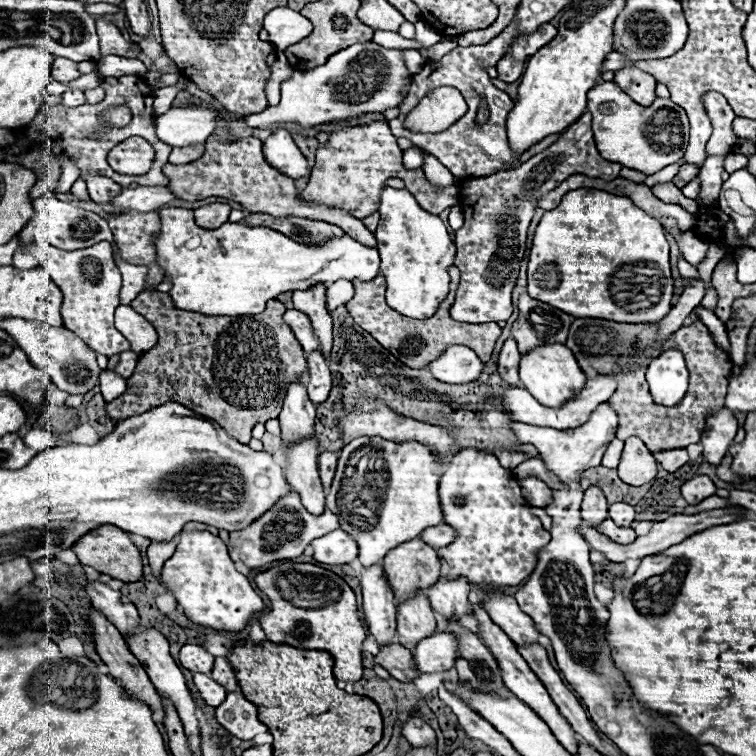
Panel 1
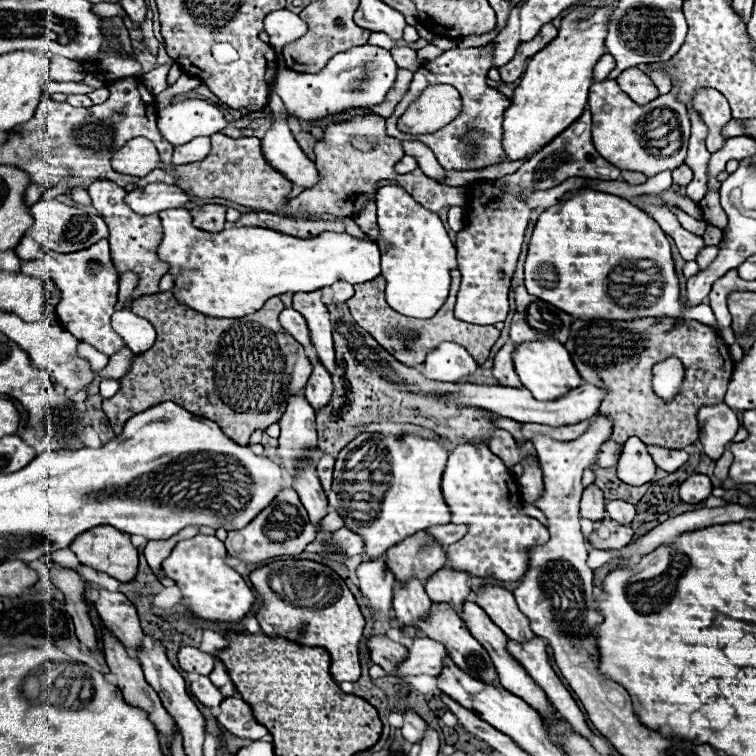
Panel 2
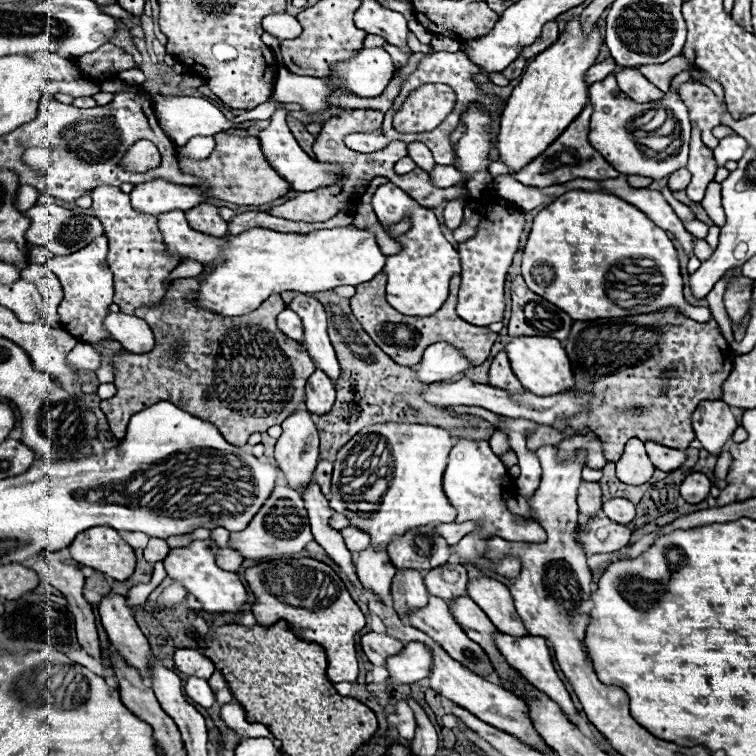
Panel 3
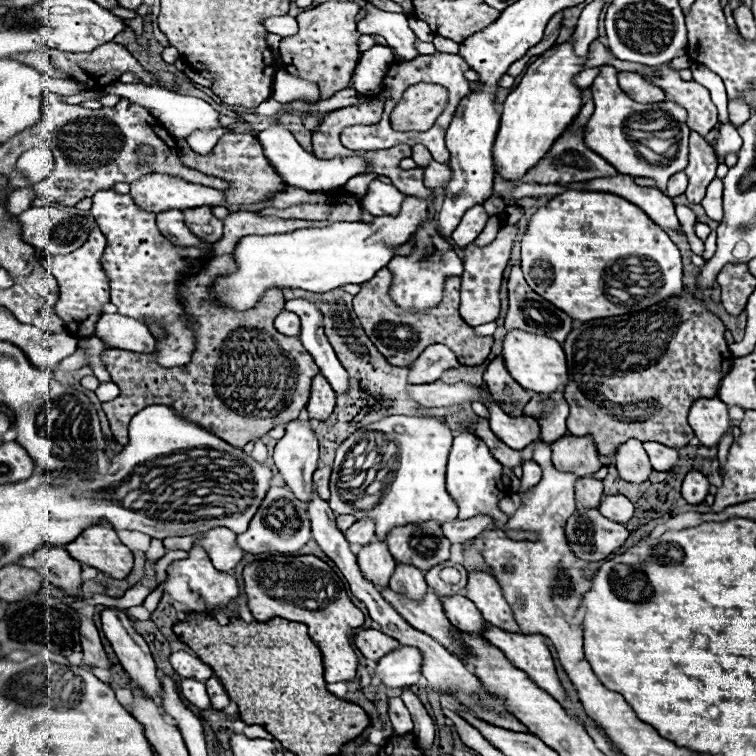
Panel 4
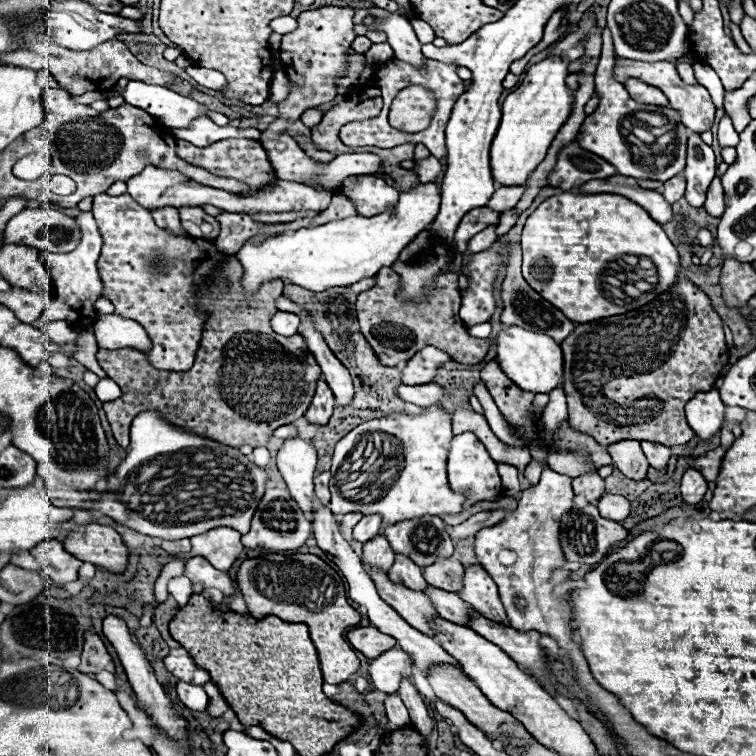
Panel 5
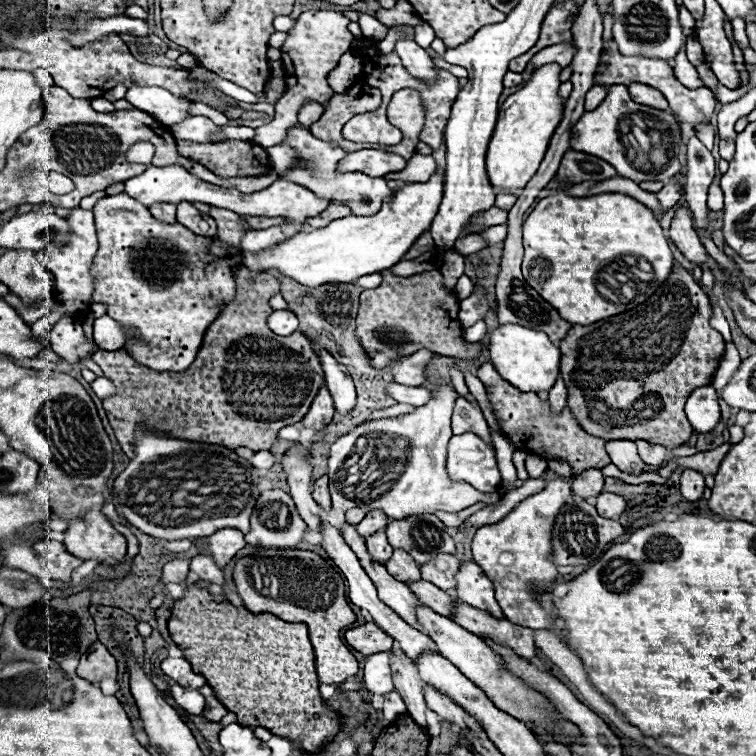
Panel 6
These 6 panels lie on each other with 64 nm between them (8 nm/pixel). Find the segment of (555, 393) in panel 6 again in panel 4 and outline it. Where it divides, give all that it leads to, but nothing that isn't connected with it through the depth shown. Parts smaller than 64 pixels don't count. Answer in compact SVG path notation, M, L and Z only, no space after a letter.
M556 392L556 394L550 394L550 398L556 402L554 410L550 412L548 418L544 418L540 422L540 438L544 442L554 442L558 438L562 438L566 434L566 418L568 418L568 404L562 396L562 392Z

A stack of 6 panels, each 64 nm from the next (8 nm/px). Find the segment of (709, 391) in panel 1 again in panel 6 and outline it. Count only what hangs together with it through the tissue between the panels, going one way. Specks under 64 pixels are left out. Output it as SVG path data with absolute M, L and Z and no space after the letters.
M674 264L670 278L656 290L654 298L634 310L604 318L588 326L572 326L566 338L560 340L560 374L568 386L568 408L578 426L588 434L606 442L616 438L648 440L666 448L680 446L692 436L692 426L686 420L684 404L692 390L710 386L714 372L724 356L724 338L710 326L712 306L706 292L694 282L680 264Z

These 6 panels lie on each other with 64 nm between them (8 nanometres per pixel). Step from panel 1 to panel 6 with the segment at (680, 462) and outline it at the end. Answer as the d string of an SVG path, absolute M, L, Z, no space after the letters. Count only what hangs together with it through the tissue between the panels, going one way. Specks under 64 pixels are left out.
M636 442L638 446L638 454L640 458L646 462L646 464L652 464L652 466L660 466L666 462L666 448L660 446L660 444L650 444L650 442Z

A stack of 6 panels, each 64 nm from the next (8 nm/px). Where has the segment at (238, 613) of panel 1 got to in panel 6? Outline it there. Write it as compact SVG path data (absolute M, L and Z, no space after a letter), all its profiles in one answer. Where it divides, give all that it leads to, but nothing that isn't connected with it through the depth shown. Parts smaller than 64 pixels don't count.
M198 554L190 560L190 572L194 572L198 580L206 584L218 584L218 586L226 584L222 570L212 562L210 556L204 556L204 554Z

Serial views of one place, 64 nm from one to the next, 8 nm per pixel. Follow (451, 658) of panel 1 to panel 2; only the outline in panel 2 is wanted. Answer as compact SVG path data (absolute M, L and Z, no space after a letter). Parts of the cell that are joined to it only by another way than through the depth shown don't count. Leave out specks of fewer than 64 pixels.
M416 638L408 658L400 662L398 672L402 678L420 674L438 676L444 666L444 658L448 658L448 650L442 642L436 642L432 638Z

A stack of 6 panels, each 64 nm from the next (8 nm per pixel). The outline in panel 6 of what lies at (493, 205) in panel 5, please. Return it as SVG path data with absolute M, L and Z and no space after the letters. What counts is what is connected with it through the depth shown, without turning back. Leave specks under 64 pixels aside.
M499 193L496 195L494 206L509 211L517 199L517 195Z

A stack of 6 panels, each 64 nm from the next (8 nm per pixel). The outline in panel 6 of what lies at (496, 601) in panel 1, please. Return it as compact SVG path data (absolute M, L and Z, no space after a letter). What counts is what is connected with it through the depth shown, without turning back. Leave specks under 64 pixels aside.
M462 562L456 580L458 580L456 596L462 602L476 606L478 610L484 610L488 614L496 614L496 618L504 618L494 598L494 586L488 580L488 576L480 570L480 566L476 566L476 562Z

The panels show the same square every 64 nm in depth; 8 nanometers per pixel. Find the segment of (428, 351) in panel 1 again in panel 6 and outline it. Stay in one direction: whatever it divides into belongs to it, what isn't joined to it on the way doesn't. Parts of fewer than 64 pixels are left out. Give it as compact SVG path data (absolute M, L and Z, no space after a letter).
M390 270L382 272L382 284L360 294L360 308L356 318L356 336L366 348L372 366L384 368L392 362L414 354L420 348L430 348L442 356L458 360L476 360L484 344L468 342L456 318L458 296L448 290L438 270L416 274L412 278L394 276Z

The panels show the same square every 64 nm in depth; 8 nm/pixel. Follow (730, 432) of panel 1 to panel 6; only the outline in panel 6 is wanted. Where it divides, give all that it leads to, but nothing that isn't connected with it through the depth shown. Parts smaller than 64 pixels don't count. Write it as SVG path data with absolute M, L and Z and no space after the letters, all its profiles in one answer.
M712 386L694 390L686 402L686 416L696 432L706 434L714 430L714 426L720 422L722 416L716 390Z

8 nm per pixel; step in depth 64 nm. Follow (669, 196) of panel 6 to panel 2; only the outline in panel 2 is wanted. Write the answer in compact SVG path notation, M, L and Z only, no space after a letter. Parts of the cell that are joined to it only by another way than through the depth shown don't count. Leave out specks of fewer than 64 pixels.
M684 164L684 166L678 166L674 172L672 172L672 178L674 178L674 184L678 186L686 186L690 180L692 180L692 170Z

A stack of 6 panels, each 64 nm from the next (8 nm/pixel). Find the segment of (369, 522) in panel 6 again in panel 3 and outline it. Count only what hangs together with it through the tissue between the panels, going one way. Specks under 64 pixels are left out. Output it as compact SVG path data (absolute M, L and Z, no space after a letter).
M348 526L344 530L340 530L342 538L344 538L344 544L348 546L350 552L360 552L360 550L366 550L370 546L370 536L354 526Z

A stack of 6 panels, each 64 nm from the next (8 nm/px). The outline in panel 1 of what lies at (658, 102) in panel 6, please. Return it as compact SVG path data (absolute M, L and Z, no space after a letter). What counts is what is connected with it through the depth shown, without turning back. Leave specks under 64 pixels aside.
M622 68L614 74L614 82L640 106L650 106L656 100L656 80L638 68Z

